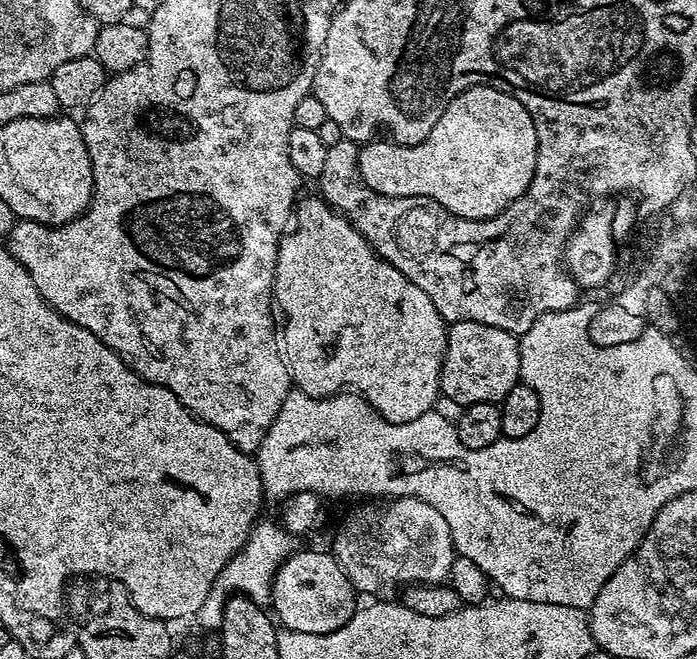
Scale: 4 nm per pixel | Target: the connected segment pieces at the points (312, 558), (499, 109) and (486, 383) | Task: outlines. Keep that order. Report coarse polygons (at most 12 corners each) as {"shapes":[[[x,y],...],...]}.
{"shapes":[[[296,550],[270,608],[292,632],[330,634],[358,607],[331,551]],[[459,92],[422,142],[372,138],[360,181],[485,220],[534,178],[518,98]],[[454,320],[440,390],[462,406],[502,402],[520,379],[520,341]]]}

